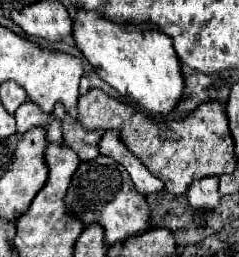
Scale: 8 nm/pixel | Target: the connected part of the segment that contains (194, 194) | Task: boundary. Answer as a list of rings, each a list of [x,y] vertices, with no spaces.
[[[209,176],[209,178],[201,178],[195,180],[187,192],[187,200],[193,208],[203,208],[203,210],[213,210],[221,196],[219,196],[219,178],[217,176]]]

